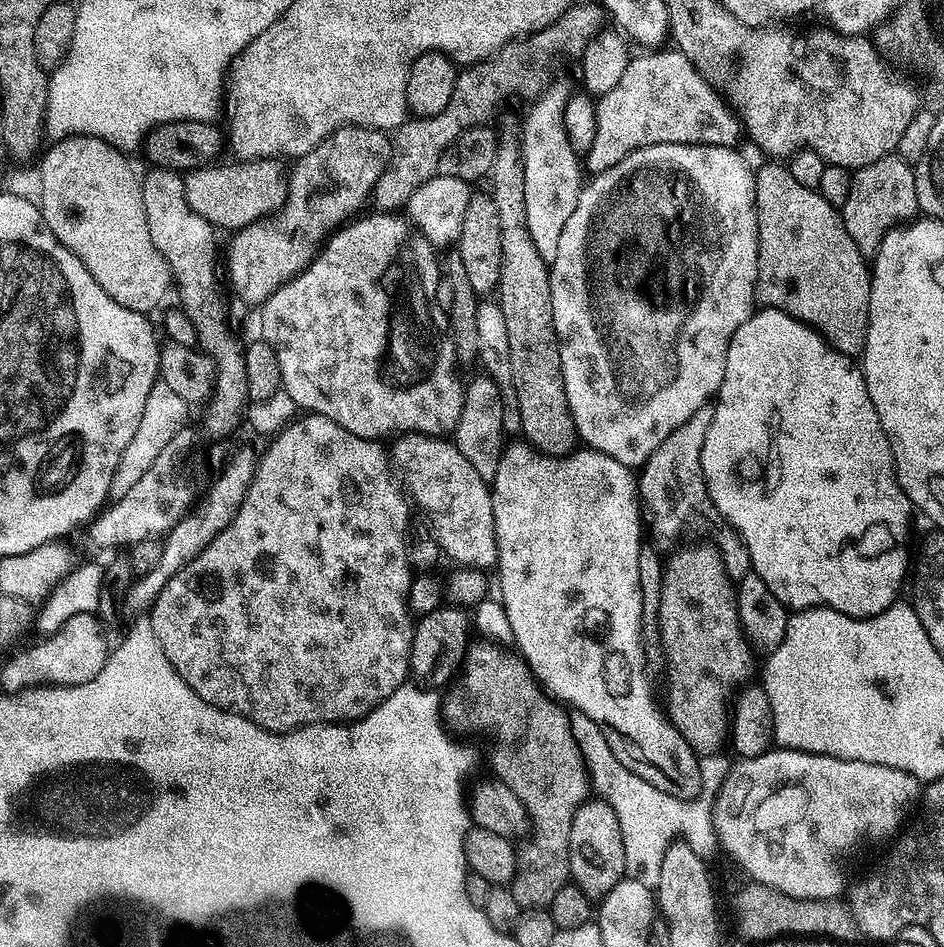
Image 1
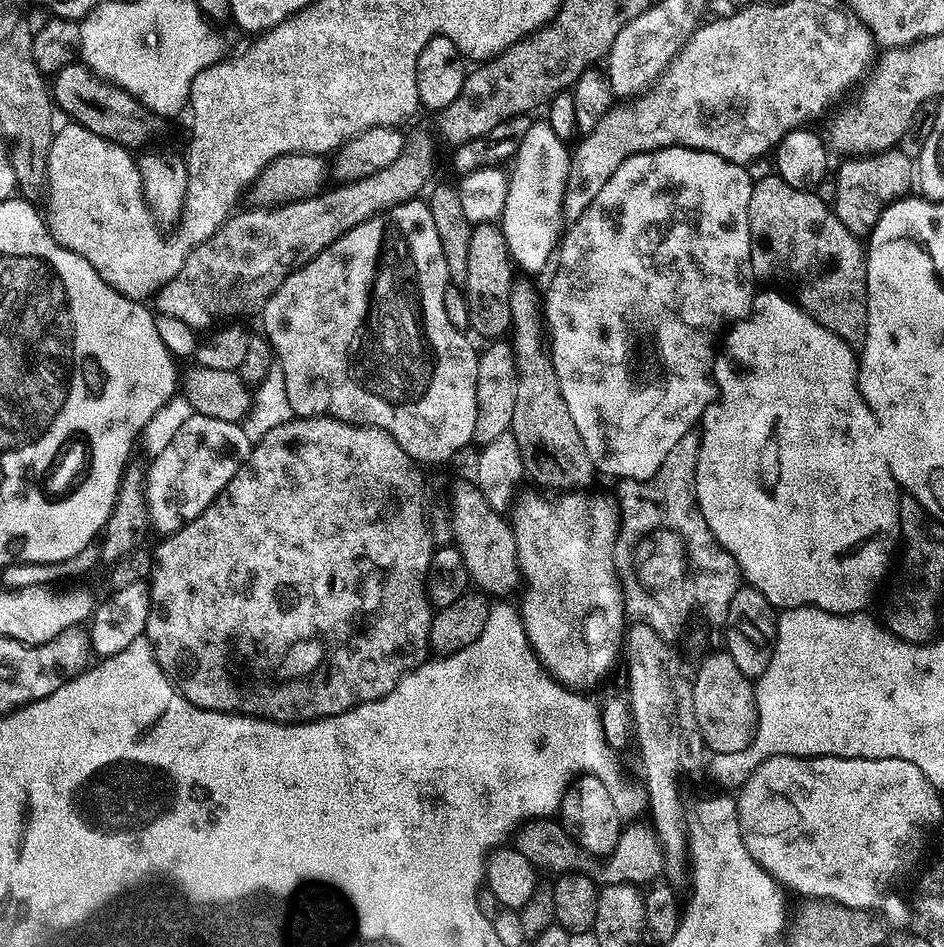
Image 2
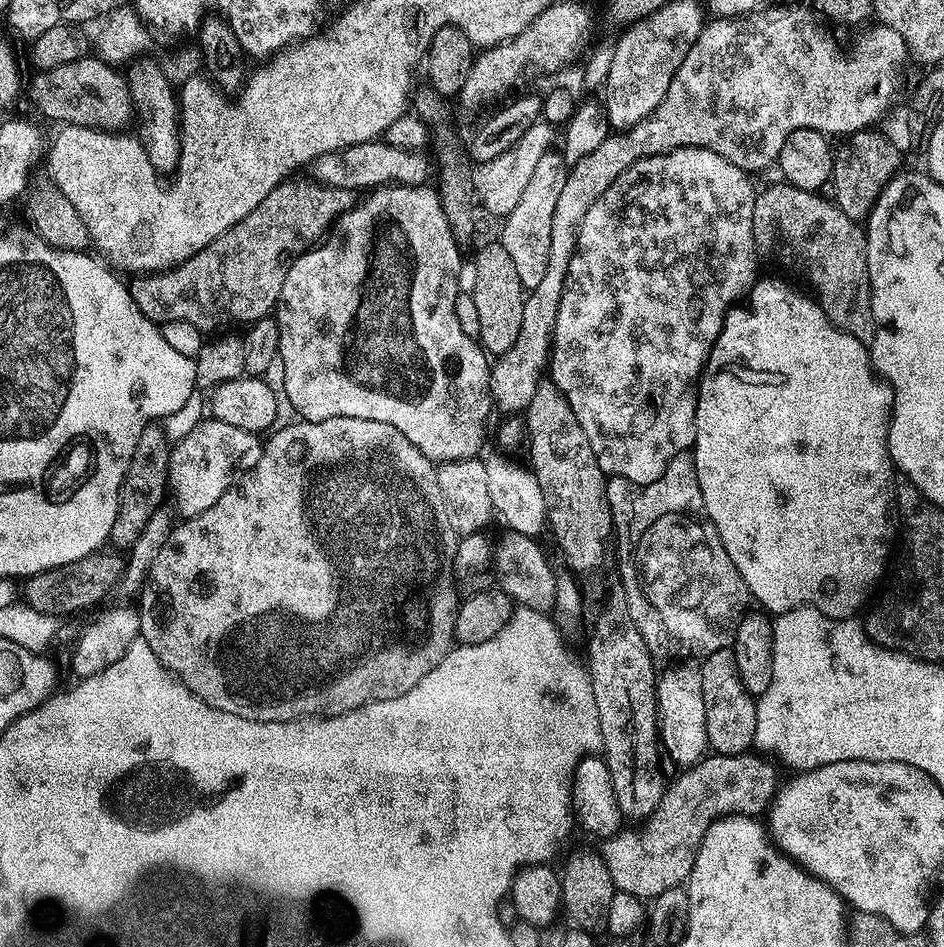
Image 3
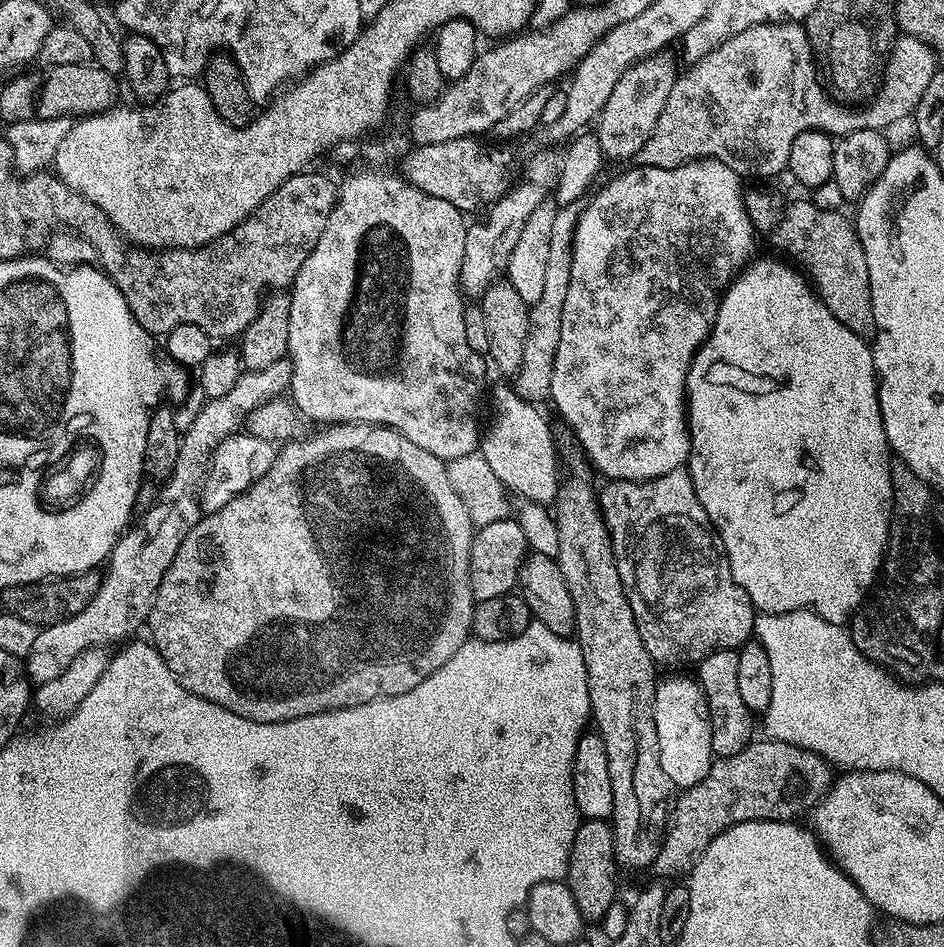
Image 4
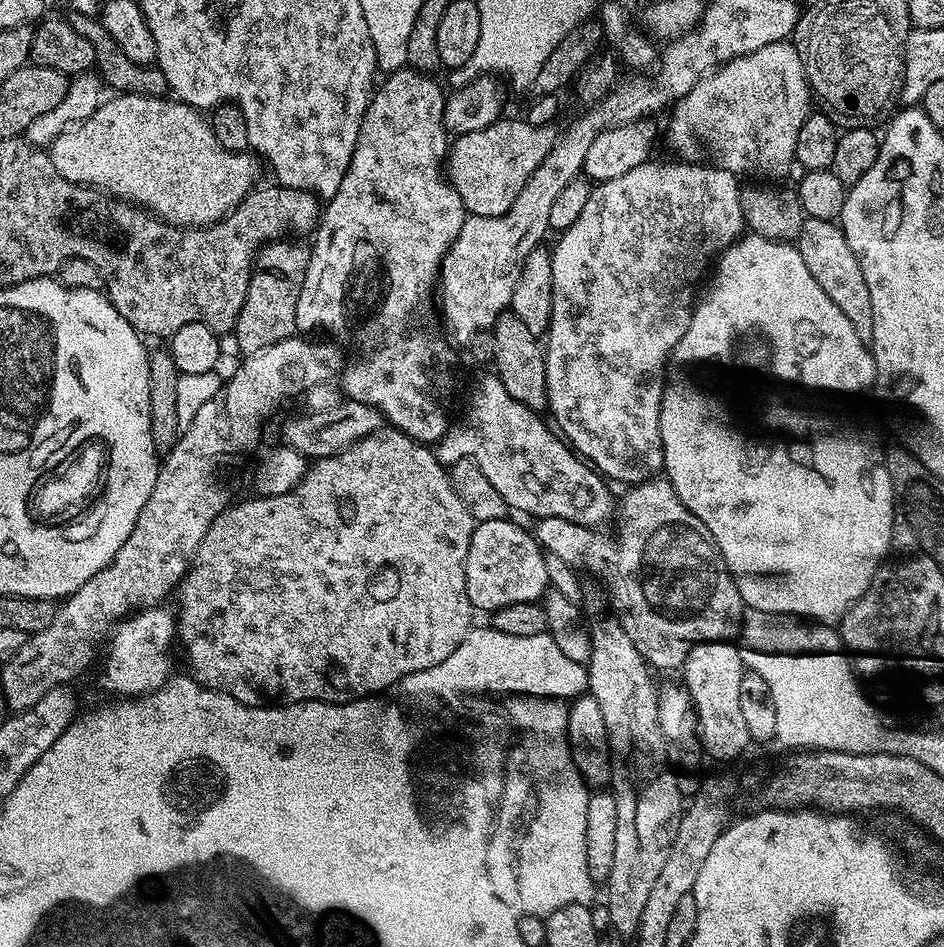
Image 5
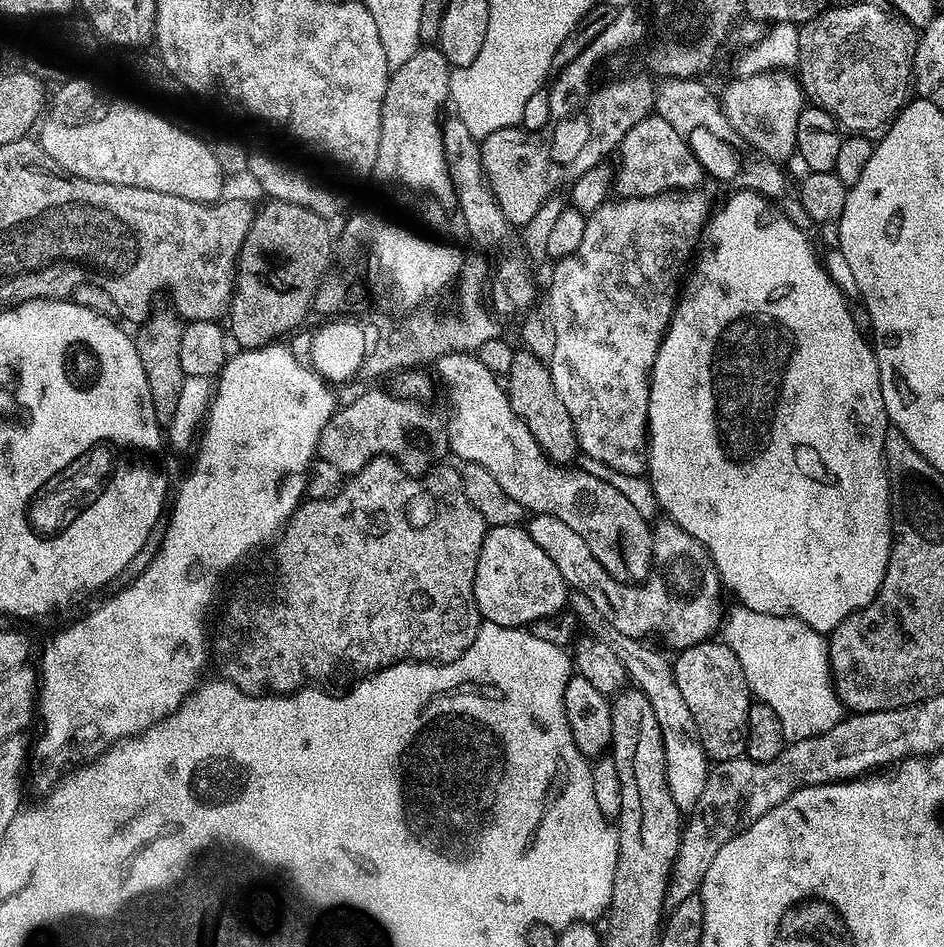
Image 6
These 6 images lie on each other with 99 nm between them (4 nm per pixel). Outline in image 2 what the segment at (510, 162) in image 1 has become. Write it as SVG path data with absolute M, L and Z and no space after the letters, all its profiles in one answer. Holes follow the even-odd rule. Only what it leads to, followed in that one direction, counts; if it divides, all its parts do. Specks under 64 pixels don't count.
M513 283L510 294L510 343L514 362L516 363L516 381L518 391L514 397L514 418L510 435L518 442L518 450L521 452L525 473L533 476L540 484L548 488L560 488L556 490L580 490L594 477L594 469L590 454L586 454L586 445L574 427L574 417L566 407L566 398L562 398L562 386L558 386L558 374L554 374L554 362L549 345L546 343L546 321L542 311L541 293L536 293L528 284Z

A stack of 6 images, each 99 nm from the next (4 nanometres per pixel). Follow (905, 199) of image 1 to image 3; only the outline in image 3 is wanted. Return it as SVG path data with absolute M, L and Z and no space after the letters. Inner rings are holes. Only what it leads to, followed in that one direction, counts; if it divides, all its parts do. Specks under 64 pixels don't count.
M865 130L854 132L843 141L841 148L835 149L832 157L832 181L835 187L834 203L846 214L846 218L857 222L867 221L872 208L878 202L878 198L891 185L893 176L901 171L900 152L877 130Z

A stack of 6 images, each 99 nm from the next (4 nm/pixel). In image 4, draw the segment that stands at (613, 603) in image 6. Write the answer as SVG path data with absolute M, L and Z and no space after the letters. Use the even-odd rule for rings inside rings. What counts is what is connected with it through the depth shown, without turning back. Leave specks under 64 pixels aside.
M687 467L670 470L670 474L662 474L653 480L637 482L635 480L608 480L603 492L599 493L600 511L604 513L604 525L612 536L612 553L618 566L618 574L622 578L622 586L626 590L626 598L630 602L630 610L634 610L634 622L644 639L650 658L660 666L663 664L688 664L699 662L711 652L731 648L738 650L753 639L756 627L757 611L753 608L746 590L734 582L734 574L730 570L728 555L720 544L720 535L713 528L706 510L702 510L702 502L698 502L698 494L694 494L694 482L690 478Z

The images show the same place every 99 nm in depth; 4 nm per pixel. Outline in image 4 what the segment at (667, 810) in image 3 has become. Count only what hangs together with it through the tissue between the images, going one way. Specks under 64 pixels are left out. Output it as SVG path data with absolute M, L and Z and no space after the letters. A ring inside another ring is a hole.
M771 738L753 739L752 743L738 754L721 756L713 759L706 778L697 785L683 789L670 812L668 827L660 841L660 853L656 856L655 871L664 876L676 876L680 871L687 873L700 855L708 851L710 842L727 828L734 827L747 820L787 820L795 821L796 816L811 813L819 804L828 789L834 783L834 768L827 760L822 759L805 748L787 744Z

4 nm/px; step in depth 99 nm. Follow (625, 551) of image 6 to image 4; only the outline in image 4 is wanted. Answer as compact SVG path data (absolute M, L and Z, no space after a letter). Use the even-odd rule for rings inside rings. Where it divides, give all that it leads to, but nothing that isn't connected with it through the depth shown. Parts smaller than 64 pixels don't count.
M500 386L494 392L494 414L490 426L481 437L480 453L486 458L495 476L507 491L516 492L521 499L532 503L548 504L555 501L562 483L552 432L547 420L531 401L526 401L511 386Z

